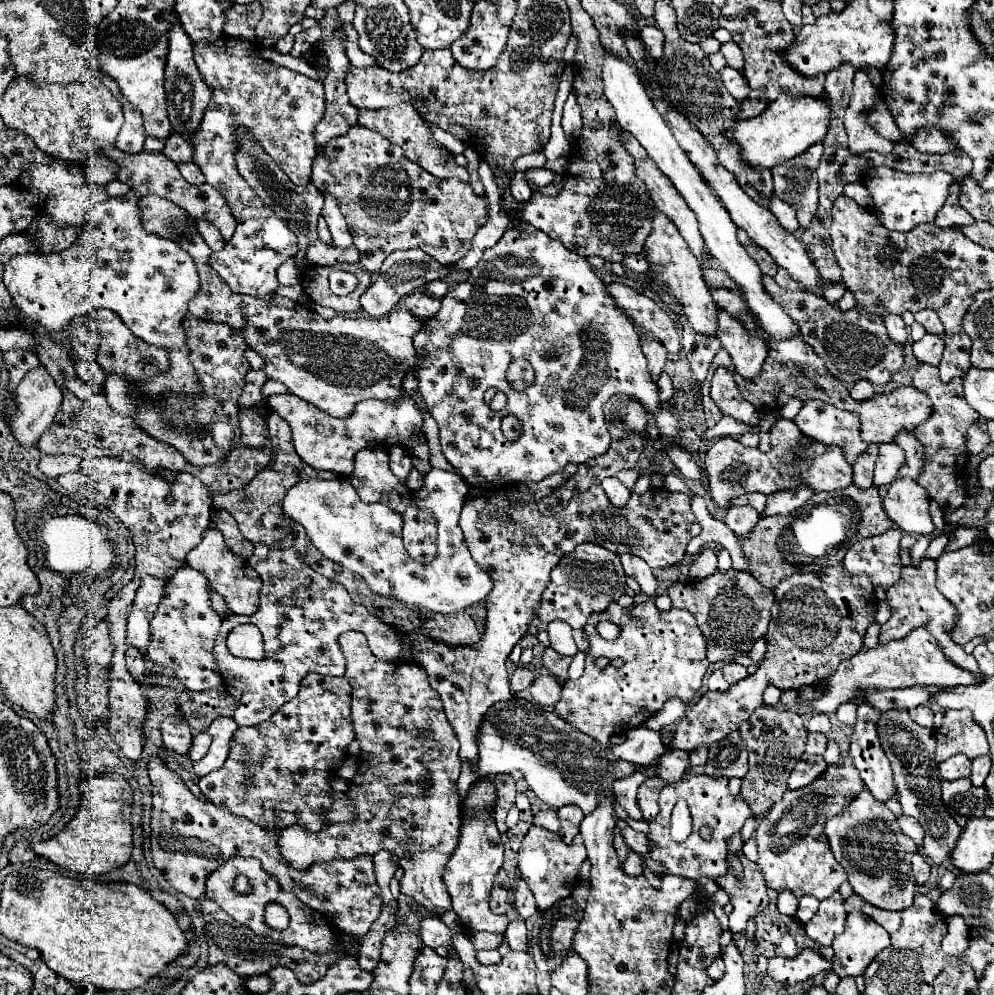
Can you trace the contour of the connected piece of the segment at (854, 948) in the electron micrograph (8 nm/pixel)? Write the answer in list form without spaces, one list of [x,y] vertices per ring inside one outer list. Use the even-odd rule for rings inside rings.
[[[850,912],[846,916],[846,928],[840,936],[834,938],[834,960],[832,970],[844,978],[844,976],[860,976],[868,968],[868,964],[880,954],[884,948],[890,946],[890,934],[874,924],[872,920],[866,920],[860,912]]]

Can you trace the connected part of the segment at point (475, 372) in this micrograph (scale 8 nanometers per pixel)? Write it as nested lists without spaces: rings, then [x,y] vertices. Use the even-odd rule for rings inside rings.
[[[520,222],[506,230],[492,248],[484,250],[484,258],[470,270],[468,280],[448,290],[442,300],[440,312],[426,320],[424,330],[414,336],[420,356],[416,378],[426,408],[440,426],[442,454],[462,474],[466,484],[476,488],[502,488],[514,480],[538,482],[570,462],[582,464],[588,458],[600,456],[610,446],[602,404],[610,400],[614,392],[642,400],[644,408],[658,422],[664,450],[678,470],[686,478],[698,480],[702,476],[698,462],[674,442],[680,434],[678,418],[658,402],[658,386],[650,380],[636,328],[616,306],[586,258],[562,248],[558,240],[550,240],[526,222]],[[514,358],[528,358],[536,368],[536,382],[524,392],[514,392],[506,382],[506,370]],[[490,386],[502,390],[508,398],[500,412],[490,410],[484,402],[484,392]],[[506,414],[516,414],[522,420],[522,436],[516,442],[508,442],[502,436],[500,420]]]

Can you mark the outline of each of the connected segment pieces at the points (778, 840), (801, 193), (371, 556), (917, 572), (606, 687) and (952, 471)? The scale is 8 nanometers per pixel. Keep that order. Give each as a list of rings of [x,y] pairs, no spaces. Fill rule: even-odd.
[[[846,756],[842,758],[842,766],[828,766],[828,772],[826,776],[820,776],[814,784],[806,786],[806,788],[800,788],[798,792],[786,792],[782,796],[780,802],[776,802],[758,822],[756,826],[756,832],[754,832],[754,838],[756,838],[756,844],[758,844],[758,860],[756,860],[756,866],[760,868],[762,876],[764,876],[764,882],[768,888],[774,888],[778,892],[782,892],[784,888],[792,890],[798,898],[806,896],[806,894],[812,894],[816,896],[818,900],[826,900],[828,896],[832,896],[838,886],[846,880],[846,870],[834,860],[834,854],[830,850],[830,844],[828,844],[828,838],[824,834],[824,824],[830,816],[838,814],[846,802],[850,802],[854,796],[858,796],[858,792],[864,788],[862,784],[862,778],[858,776],[858,770],[852,768],[852,758]]]
[[[822,142],[810,146],[802,156],[794,156],[786,164],[772,168],[774,194],[788,202],[796,214],[800,228],[808,228],[818,208],[818,178],[816,168],[820,164],[824,146]]]
[[[432,468],[430,472],[426,472],[422,490],[418,490],[414,496],[414,502],[418,508],[430,510],[438,518],[438,554],[432,564],[414,564],[414,560],[408,556],[408,552],[404,550],[404,544],[402,544],[402,518],[398,516],[398,512],[386,508],[384,504],[364,504],[348,478],[334,478],[334,480],[312,478],[312,480],[298,482],[286,494],[282,508],[292,520],[300,522],[306,528],[312,544],[326,558],[350,568],[352,572],[358,572],[366,580],[366,584],[370,586],[372,592],[378,592],[384,596],[394,596],[406,604],[430,608],[432,612],[450,614],[450,612],[466,610],[468,606],[484,600],[494,586],[492,578],[470,556],[466,542],[464,542],[464,536],[462,536],[462,530],[458,526],[458,516],[464,506],[466,492],[468,492],[468,486],[464,484],[464,480],[456,472]]]
[[[922,560],[920,566],[906,566],[902,570],[902,576],[896,584],[888,586],[886,588],[886,596],[884,600],[890,604],[890,610],[892,610],[892,616],[886,624],[882,624],[882,630],[880,630],[880,644],[886,644],[886,642],[892,642],[892,640],[898,640],[902,636],[908,636],[914,628],[918,626],[924,626],[928,632],[932,632],[932,636],[938,640],[942,652],[946,654],[946,658],[950,658],[954,664],[958,664],[960,668],[966,668],[966,670],[972,670],[972,672],[978,672],[978,664],[974,660],[974,656],[966,654],[962,650],[962,646],[954,644],[950,640],[950,632],[954,628],[954,620],[956,620],[956,614],[954,614],[954,606],[940,594],[940,590],[936,588],[934,584],[936,580],[936,562],[934,560]]]
[[[652,600],[636,604],[632,610],[624,610],[620,604],[612,604],[606,612],[590,616],[584,632],[590,640],[590,652],[586,654],[586,670],[578,680],[566,680],[562,696],[554,704],[554,710],[580,732],[588,734],[600,744],[608,744],[612,734],[642,726],[650,716],[662,710],[670,698],[692,702],[694,694],[702,686],[702,678],[708,670],[706,640],[688,610],[658,612]],[[598,620],[610,620],[622,628],[618,640],[604,640],[596,632]],[[596,658],[624,658],[624,666],[596,668]]]
[[[922,364],[914,374],[914,386],[926,392],[926,396],[934,404],[930,420],[926,420],[926,424],[920,424],[914,430],[914,436],[924,444],[926,450],[926,468],[918,478],[918,484],[926,488],[928,496],[940,506],[942,512],[950,512],[964,506],[964,500],[968,496],[964,484],[964,466],[968,460],[966,430],[972,422],[978,420],[978,412],[972,410],[972,406],[966,402],[962,392],[962,380],[952,380],[950,384],[942,384],[938,380],[938,368],[934,366]]]

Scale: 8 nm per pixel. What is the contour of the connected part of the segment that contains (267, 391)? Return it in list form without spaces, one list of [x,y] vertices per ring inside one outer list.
[[[269,380],[262,387],[262,395],[264,396],[264,398],[268,398],[272,394],[280,394],[280,393],[284,394],[287,392],[288,392],[288,389],[280,381]]]

